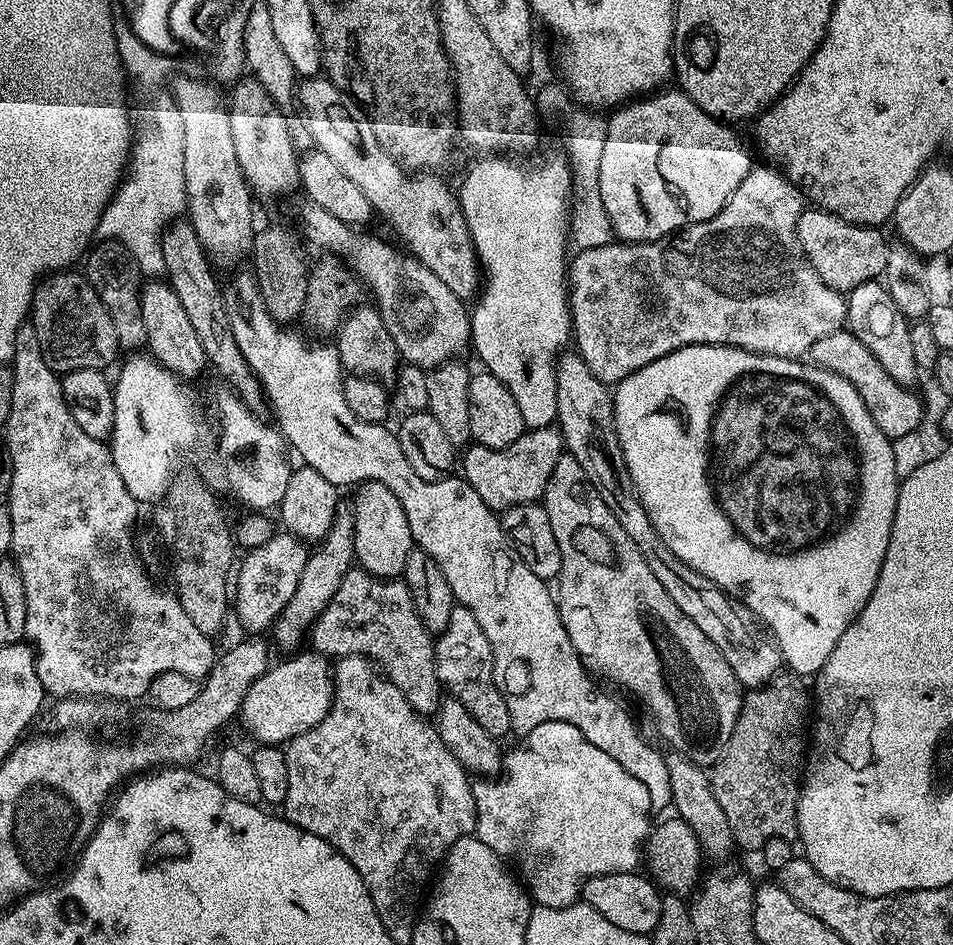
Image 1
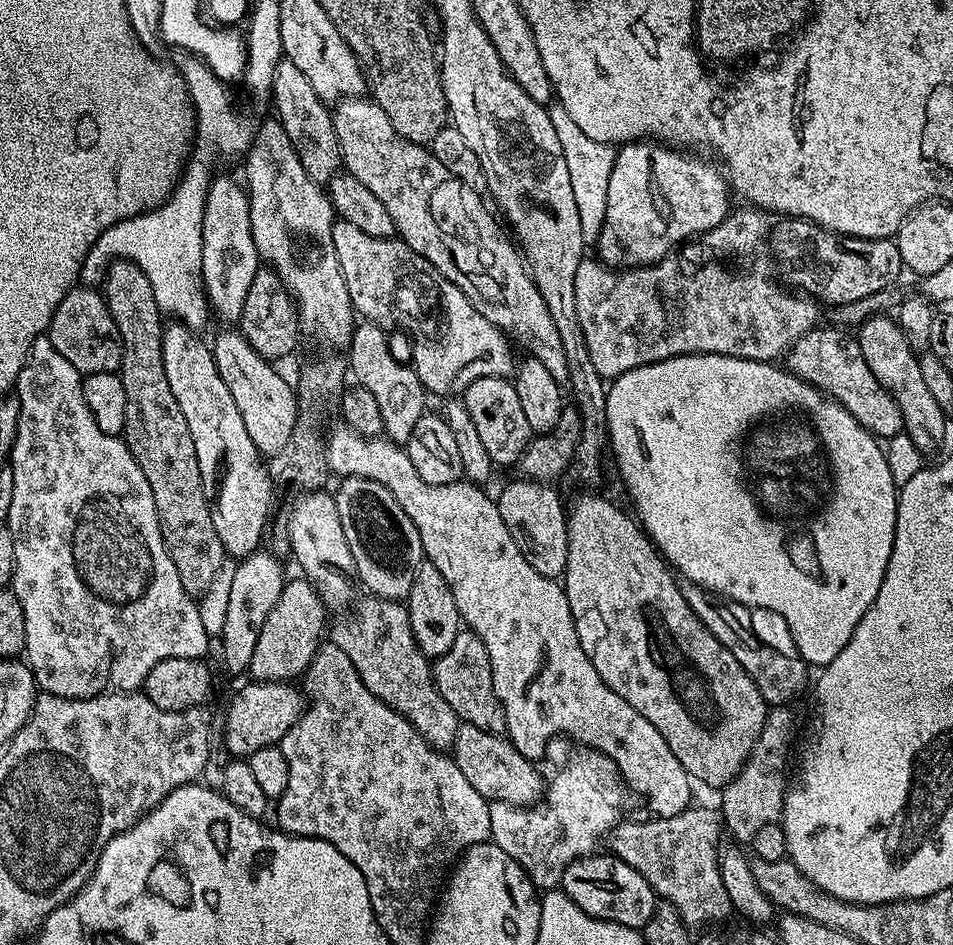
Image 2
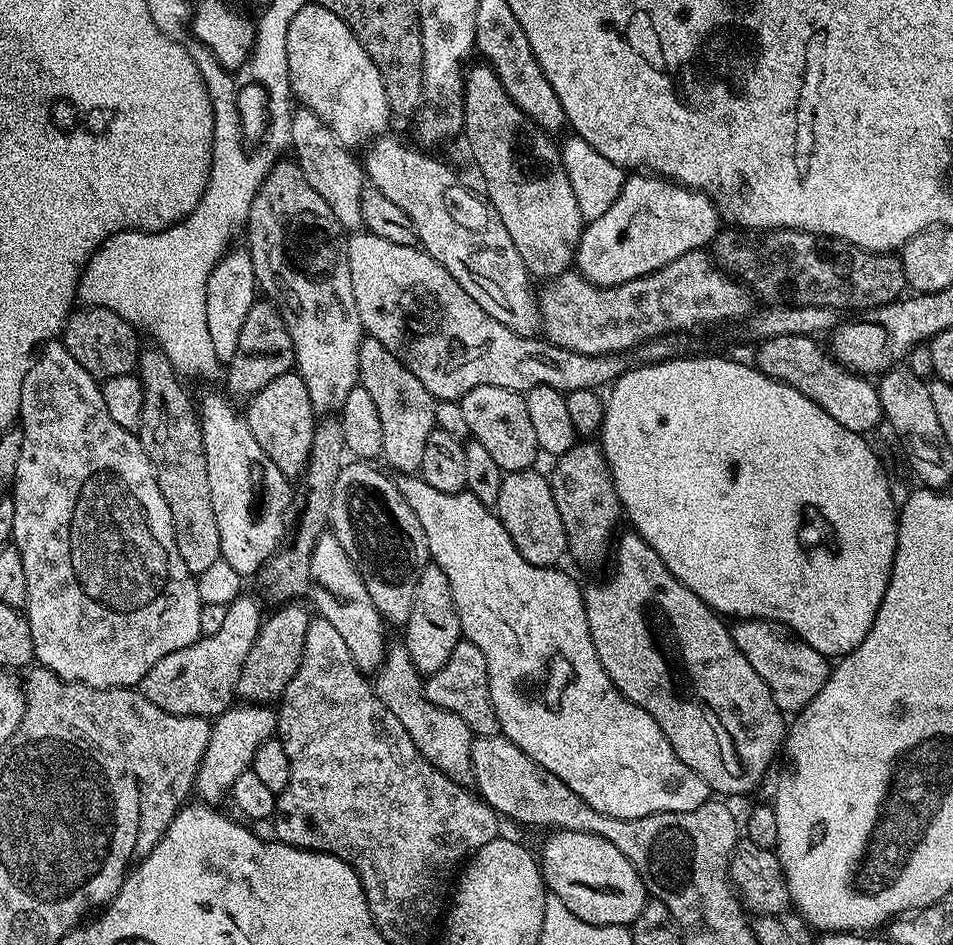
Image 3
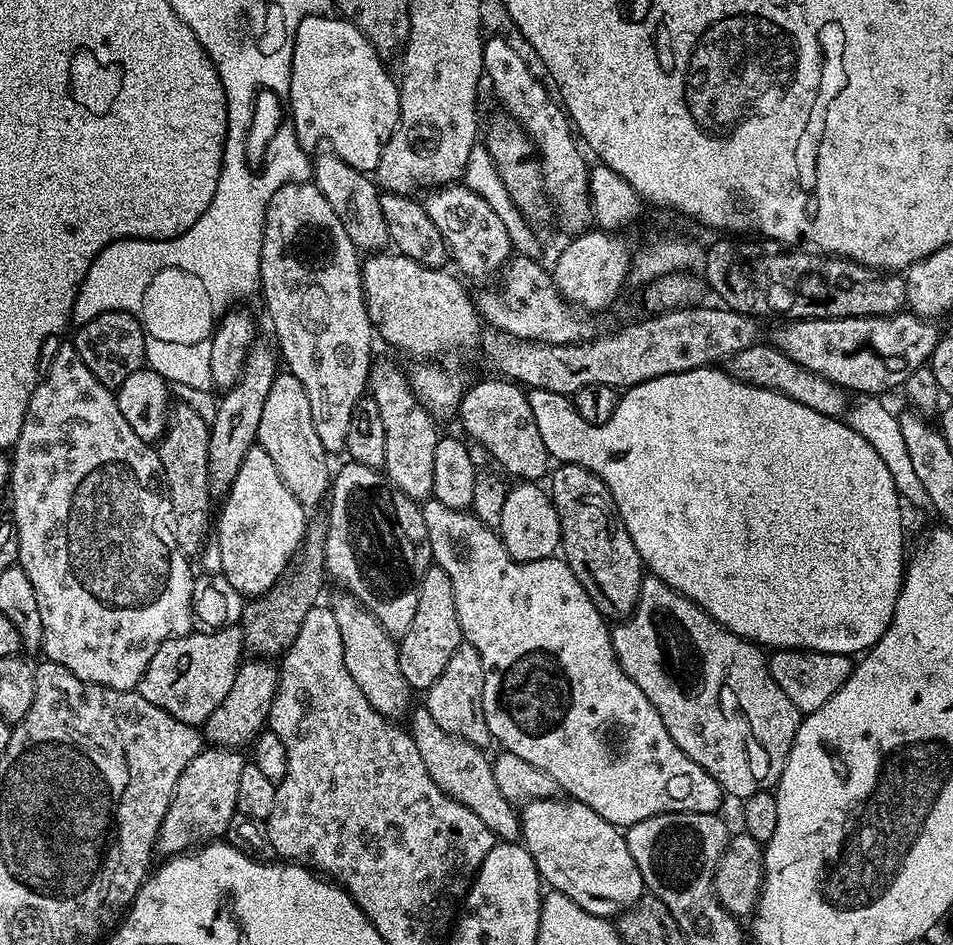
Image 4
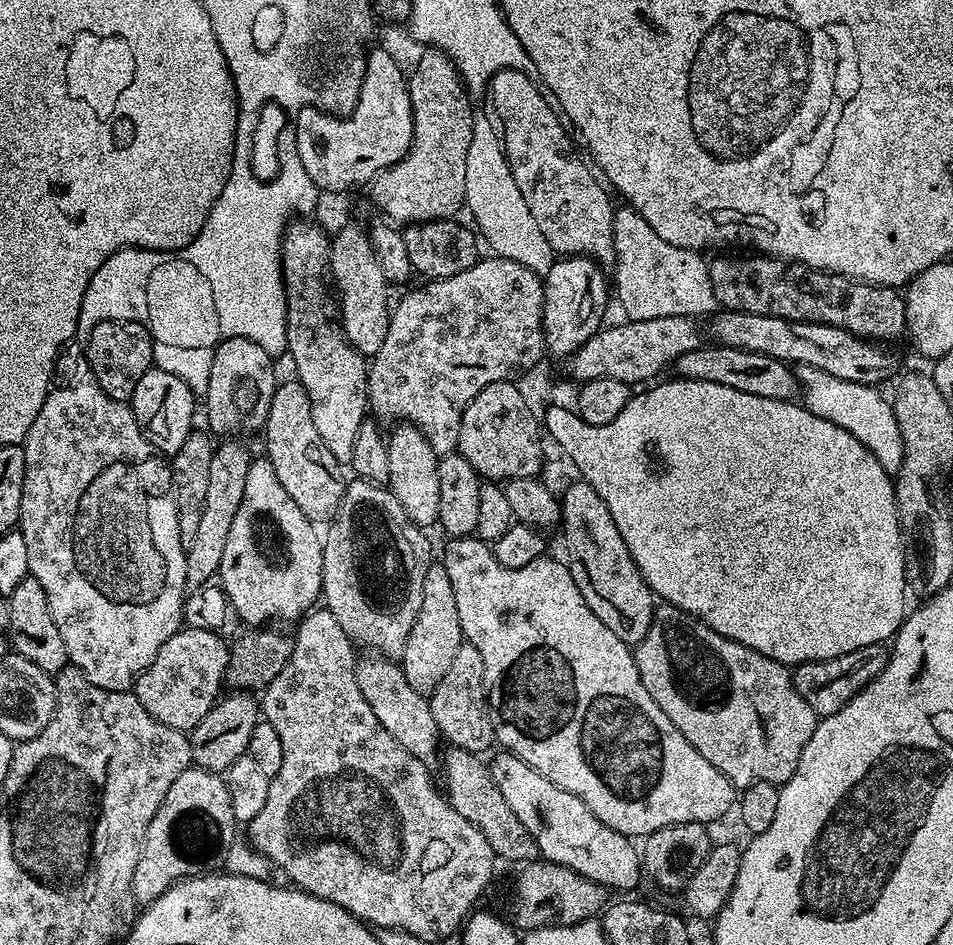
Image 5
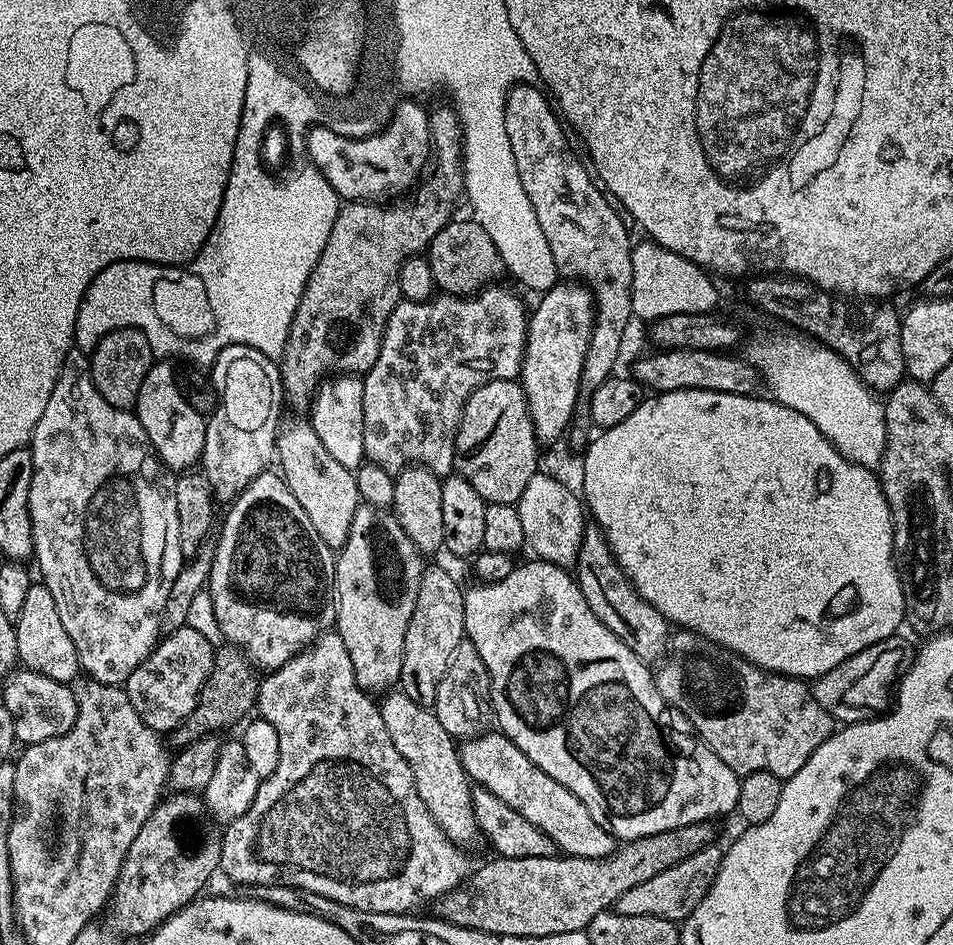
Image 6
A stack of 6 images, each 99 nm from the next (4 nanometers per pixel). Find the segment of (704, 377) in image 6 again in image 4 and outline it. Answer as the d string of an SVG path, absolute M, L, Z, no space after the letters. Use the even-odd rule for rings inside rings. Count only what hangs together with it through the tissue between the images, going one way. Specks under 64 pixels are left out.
M757 342L746 346L746 350L738 350L738 354L726 361L726 371L738 382L781 392L794 398L794 402L802 402L802 406L810 406L810 410L818 410L818 414L840 418L850 407L850 396L845 389L826 378L816 376L814 370L806 370L806 366L800 366L794 362L794 358L786 358L782 350L768 342Z

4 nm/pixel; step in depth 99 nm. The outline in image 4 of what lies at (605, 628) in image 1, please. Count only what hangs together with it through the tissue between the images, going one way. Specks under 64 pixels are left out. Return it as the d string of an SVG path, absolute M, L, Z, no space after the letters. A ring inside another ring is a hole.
M651 574L645 575L640 583L640 593L635 610L631 616L619 621L611 629L611 634L614 654L624 673L638 686L638 690L642 690L642 694L646 694L646 698L650 698L650 706L654 706L654 710L658 710L658 718L662 718L662 726L666 726L670 738L674 738L676 745L690 759L698 762L698 766L702 766L702 770L706 770L706 774L710 774L710 778L714 778L714 782L718 782L721 793L728 795L729 792L730 795L737 796L737 798L753 796L759 792L769 791L780 781L780 775L786 766L786 758L790 758L790 750L794 746L794 734L798 730L802 714L796 709L794 702L790 702L790 698L786 698L786 694L782 694L782 686L778 686L778 682L774 682L768 669L768 656L757 645L753 644L751 640L744 640L738 634L723 628L714 617L706 614L706 610L699 608L693 600L686 598L681 592L675 592L669 584L662 582L662 578Z

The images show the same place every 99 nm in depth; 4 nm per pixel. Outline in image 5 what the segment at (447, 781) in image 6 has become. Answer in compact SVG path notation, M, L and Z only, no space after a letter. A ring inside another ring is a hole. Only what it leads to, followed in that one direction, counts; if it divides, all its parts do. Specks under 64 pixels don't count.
M379 654L365 656L368 656L365 660L363 657L356 661L356 677L358 690L362 690L362 698L370 702L374 718L378 718L378 722L382 722L382 726L390 730L392 737L402 746L406 746L406 750L410 750L414 758L425 762L432 762L435 756L437 759L442 737L434 722L429 697L418 694L418 690L414 690L414 686L406 682L403 667L395 659L385 658Z

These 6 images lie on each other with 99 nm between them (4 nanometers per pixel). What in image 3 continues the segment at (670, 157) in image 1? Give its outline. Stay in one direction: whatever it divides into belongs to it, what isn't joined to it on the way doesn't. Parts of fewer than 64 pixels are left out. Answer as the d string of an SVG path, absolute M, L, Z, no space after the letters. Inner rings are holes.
M632 174L625 179L618 198L614 198L614 206L610 206L602 218L594 218L583 225L575 249L574 268L591 284L597 284L599 288L612 288L639 276L648 276L674 262L674 258L682 258L682 254L711 245L721 228L721 214L705 192L697 192L655 174Z

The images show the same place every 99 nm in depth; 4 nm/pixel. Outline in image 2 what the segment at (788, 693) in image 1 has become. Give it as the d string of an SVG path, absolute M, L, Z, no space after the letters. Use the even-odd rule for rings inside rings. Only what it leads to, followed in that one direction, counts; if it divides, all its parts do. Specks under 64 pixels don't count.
M776 706L769 711L762 734L753 746L748 761L740 768L737 776L730 783L724 785L719 793L721 796L718 811L722 817L723 827L726 829L727 835L729 832L736 840L750 842L754 838L754 834L758 834L758 830L762 830L762 826L781 823L784 814L784 794L790 784L790 781L784 777L784 771L788 768L784 759L787 758L788 747L792 744L792 731L796 728L796 720L792 717L790 709L791 707L788 706Z

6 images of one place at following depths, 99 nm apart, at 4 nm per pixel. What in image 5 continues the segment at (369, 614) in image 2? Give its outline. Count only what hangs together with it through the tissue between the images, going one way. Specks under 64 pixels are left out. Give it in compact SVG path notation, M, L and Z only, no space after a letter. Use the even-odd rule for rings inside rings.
M451 746L443 749L442 760L443 756L444 786L442 784L442 788L448 803L454 806L454 810L458 810L458 814L462 814L462 818L466 818L466 822L470 822L470 826L478 826L478 830L482 830L482 838L490 842L493 853L504 860L531 862L537 859L540 851L530 830L526 830L526 826L518 822L514 810L506 806L506 798L502 798L498 786L494 786L494 778L490 774L488 764L480 761L483 759L475 752Z

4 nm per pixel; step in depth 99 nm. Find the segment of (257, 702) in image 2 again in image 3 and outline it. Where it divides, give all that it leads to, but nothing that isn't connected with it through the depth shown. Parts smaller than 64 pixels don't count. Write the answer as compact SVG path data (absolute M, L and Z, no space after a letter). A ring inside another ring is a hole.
M240 702L215 717L210 724L206 754L196 771L195 795L209 806L219 805L219 800L223 796L225 799L226 794L231 793L234 782L238 782L238 774L251 769L258 746L273 739L275 732L276 712L267 704Z

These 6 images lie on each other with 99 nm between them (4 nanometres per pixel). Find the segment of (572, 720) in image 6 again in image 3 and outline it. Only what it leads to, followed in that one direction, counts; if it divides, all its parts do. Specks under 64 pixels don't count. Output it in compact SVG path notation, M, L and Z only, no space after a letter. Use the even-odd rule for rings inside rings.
M478 498L472 500L472 540L460 540L460 544L472 544L472 548L428 548L428 554L431 563L439 566L442 574L446 574L446 578L450 582L450 594L454 598L454 606L458 610L463 639L474 642L474 646L478 646L478 650L482 650L482 654L486 654L486 674L490 678L490 698L494 702L494 714L500 723L500 732L507 736L510 742L514 742L514 746L521 748L527 756L534 758L534 762L538 762L538 766L550 770L550 774L554 774L558 778L562 778L562 782L566 782L566 786L570 786L570 790L574 790L574 794L578 794L578 798L585 800L593 810L606 814L610 818L629 820L630 818L653 816L656 812L698 810L698 806L706 803L710 799L708 784L702 782L702 778L698 778L698 774L694 774L694 770L690 770L690 766L686 766L686 762L682 762L682 758L678 758L678 754L674 754L674 746L670 746L670 742L666 742L666 734L662 734L658 722L654 722L654 718L650 718L650 714L646 714L646 710L642 710L637 704L626 699L613 686L612 680L606 674L606 670L598 658L598 650L594 650L590 626L586 622L586 606L581 585L576 585L566 573L559 572L561 570L559 567L535 568L530 562L526 562L526 558L522 558L522 554L518 554L510 534L506 534L495 511L489 505L478 502Z

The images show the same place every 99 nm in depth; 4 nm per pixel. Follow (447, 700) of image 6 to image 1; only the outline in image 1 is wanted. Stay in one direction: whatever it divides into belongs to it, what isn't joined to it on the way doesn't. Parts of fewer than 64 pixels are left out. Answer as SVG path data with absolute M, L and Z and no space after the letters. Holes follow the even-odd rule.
M454 606L450 610L450 622L446 630L442 630L435 637L436 645L436 673L441 685L446 689L447 695L454 697L486 730L486 734L503 738L507 732L513 731L510 722L510 710L506 710L506 702L496 685L494 678L494 654L490 646L490 638L482 634L482 626L470 614L470 610Z

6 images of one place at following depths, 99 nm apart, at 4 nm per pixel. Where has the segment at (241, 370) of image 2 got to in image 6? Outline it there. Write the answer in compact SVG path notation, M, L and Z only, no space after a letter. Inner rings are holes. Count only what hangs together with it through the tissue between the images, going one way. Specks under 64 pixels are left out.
M307 419L292 420L289 424L287 421L281 427L276 438L276 456L278 464L280 460L279 471L294 498L298 498L298 506L306 510L306 518L310 518L314 530L318 530L318 538L333 550L341 548L350 534L354 514L362 503L353 469L340 465L327 452Z

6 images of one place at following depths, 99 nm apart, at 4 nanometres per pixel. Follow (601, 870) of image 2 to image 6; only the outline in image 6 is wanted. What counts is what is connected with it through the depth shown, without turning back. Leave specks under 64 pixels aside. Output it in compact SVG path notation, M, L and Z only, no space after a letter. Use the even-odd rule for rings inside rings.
M489 730L483 736L476 736L472 740L463 741L459 745L460 761L464 773L473 785L490 790L490 794L502 798L506 806L518 810L526 822L534 822L538 830L542 830L555 843L563 855L578 858L602 858L616 851L618 841L606 830L602 830L590 818L590 810L582 806L580 799L566 786L554 782L550 774L546 774L510 738L506 738L499 731Z

